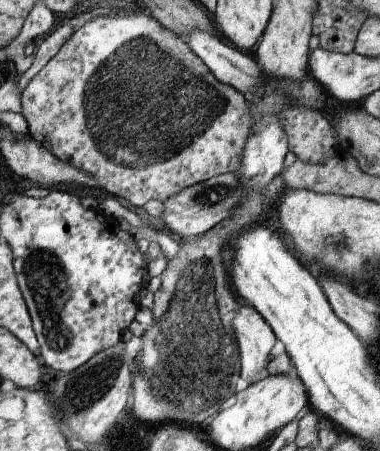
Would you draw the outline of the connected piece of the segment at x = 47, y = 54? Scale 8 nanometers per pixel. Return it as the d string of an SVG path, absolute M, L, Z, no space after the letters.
M63 24L57 28L45 41L40 45L34 62L21 76L17 86L20 94L27 87L31 79L48 64L48 61L58 53L65 41L73 34L73 28L70 24Z

